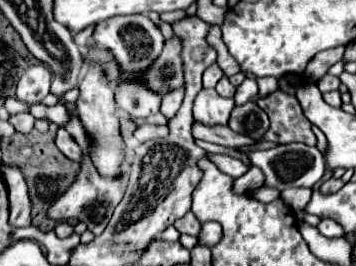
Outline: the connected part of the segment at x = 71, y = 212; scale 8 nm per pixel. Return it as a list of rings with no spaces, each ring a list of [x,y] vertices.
[[[65,103],[65,105],[71,109],[71,115],[73,115],[71,123],[67,125],[67,131],[73,135],[73,139],[75,139],[75,141],[79,143],[79,147],[83,149],[83,165],[81,165],[77,183],[73,183],[73,185],[69,187],[69,191],[65,191],[65,195],[51,205],[49,217],[59,219],[59,221],[63,221],[63,219],[79,219],[79,221],[83,221],[83,223],[89,227],[89,231],[91,231],[93,235],[101,235],[101,233],[105,231],[105,227],[107,227],[107,223],[109,223],[109,219],[111,219],[111,215],[113,215],[113,209],[115,209],[117,203],[121,201],[125,189],[121,189],[121,181],[119,181],[119,179],[103,179],[101,175],[97,175],[95,167],[91,165],[91,161],[89,161],[89,157],[87,157],[87,137],[85,137],[85,133],[83,133],[83,127],[81,127],[77,115],[75,115],[75,103]]]

